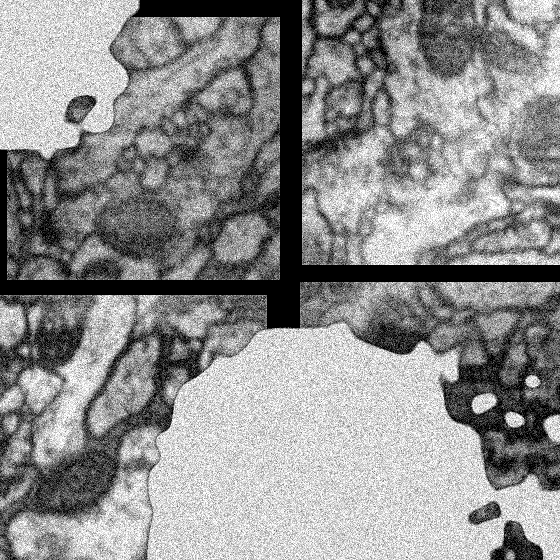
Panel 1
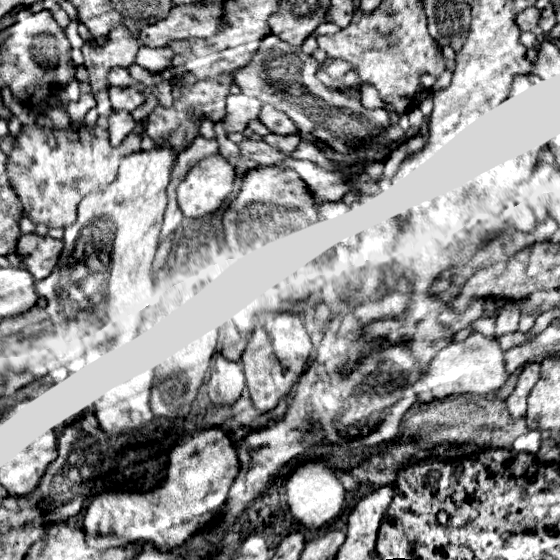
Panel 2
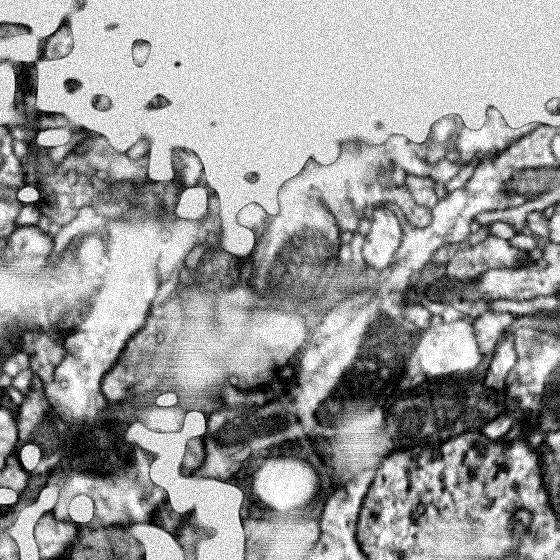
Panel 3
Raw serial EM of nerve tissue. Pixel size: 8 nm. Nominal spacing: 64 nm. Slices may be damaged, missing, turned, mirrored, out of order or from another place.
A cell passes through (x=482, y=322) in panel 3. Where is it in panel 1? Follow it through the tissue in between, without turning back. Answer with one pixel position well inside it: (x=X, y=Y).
(x=498, y=327)

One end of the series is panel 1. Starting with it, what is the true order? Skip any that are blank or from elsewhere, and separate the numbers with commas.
1, 3, 2

